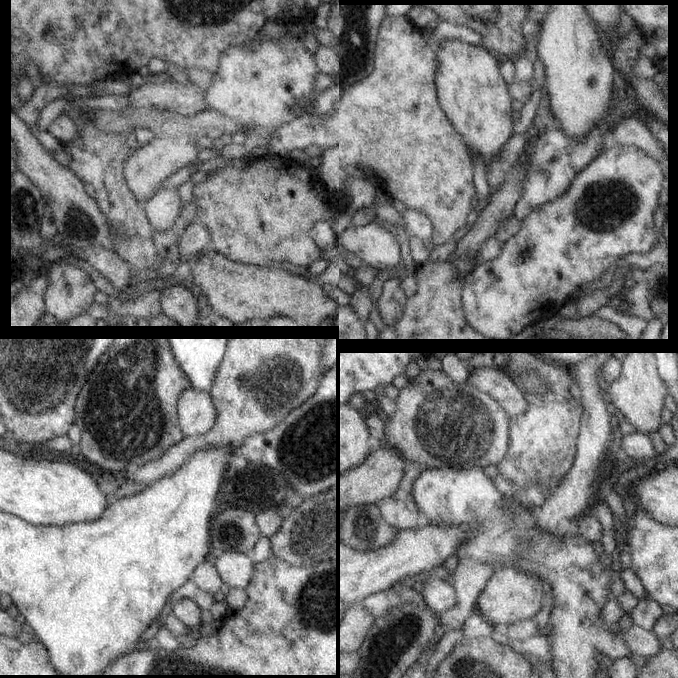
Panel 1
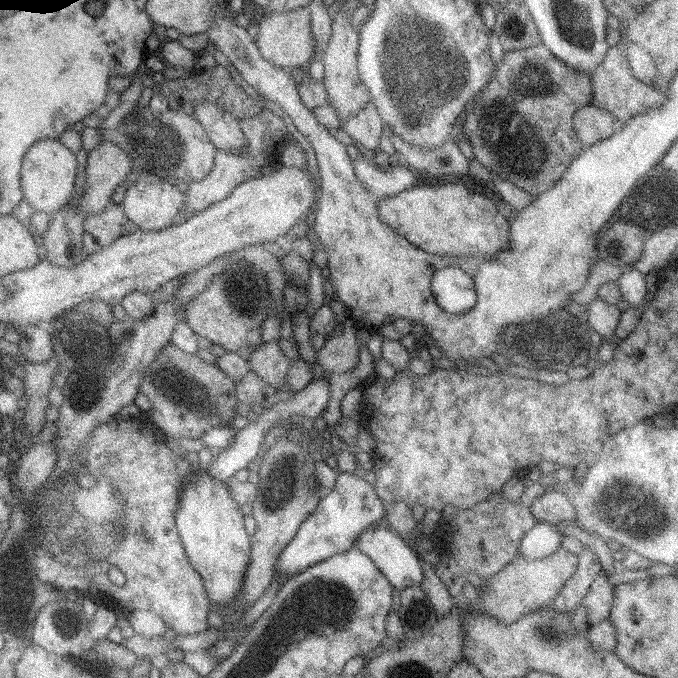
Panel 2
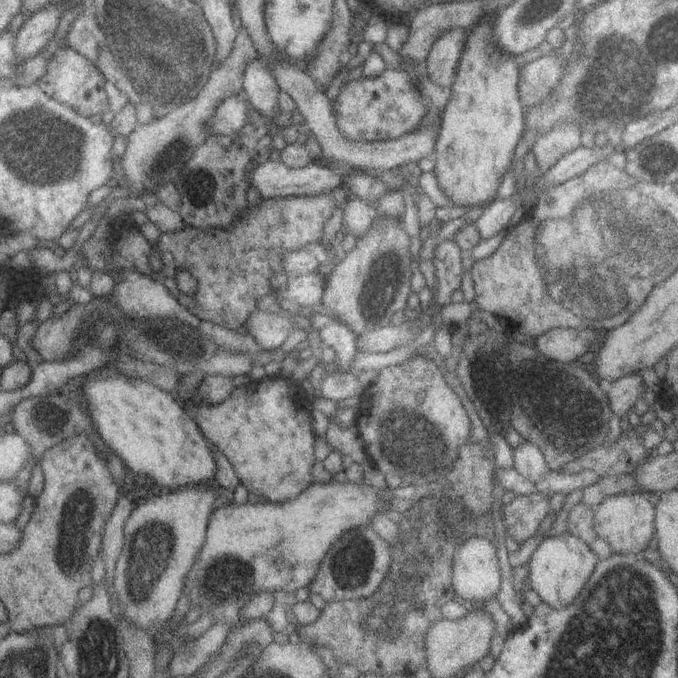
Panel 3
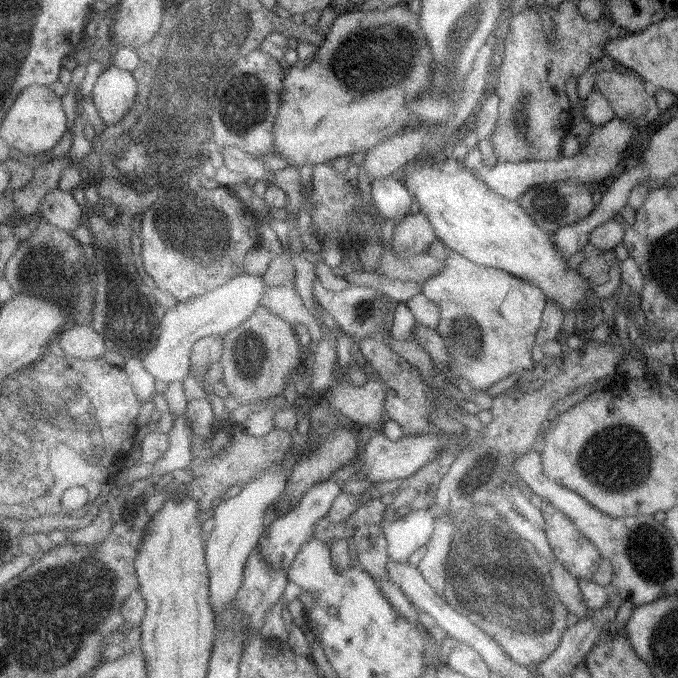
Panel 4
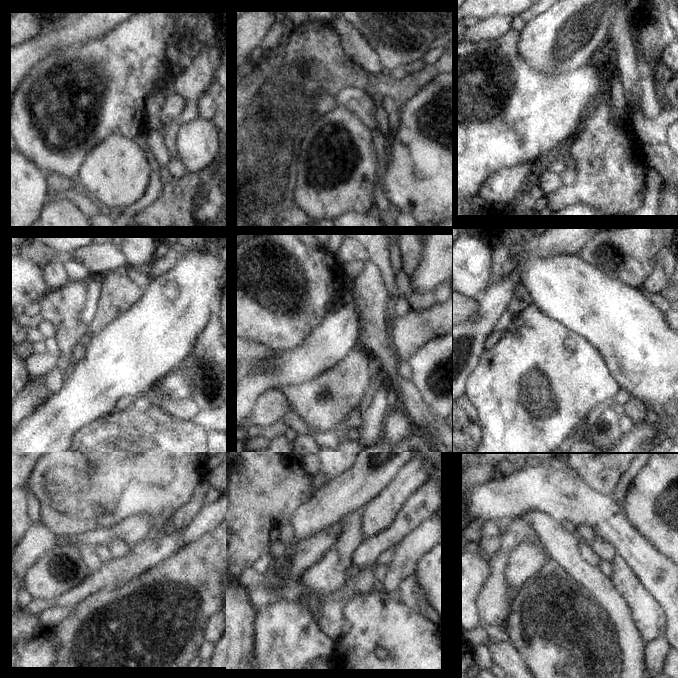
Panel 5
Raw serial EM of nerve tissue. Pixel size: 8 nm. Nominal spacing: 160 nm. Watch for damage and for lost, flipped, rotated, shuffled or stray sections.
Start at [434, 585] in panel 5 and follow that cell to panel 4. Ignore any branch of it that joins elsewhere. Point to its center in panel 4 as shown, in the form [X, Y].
[404, 537]

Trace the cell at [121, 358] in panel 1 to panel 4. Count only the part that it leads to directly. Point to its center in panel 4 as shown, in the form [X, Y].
[534, 118]

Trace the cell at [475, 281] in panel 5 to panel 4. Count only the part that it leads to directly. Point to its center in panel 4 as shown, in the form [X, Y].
[392, 201]

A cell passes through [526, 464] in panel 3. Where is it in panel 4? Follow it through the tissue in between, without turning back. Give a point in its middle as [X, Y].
[61, 209]

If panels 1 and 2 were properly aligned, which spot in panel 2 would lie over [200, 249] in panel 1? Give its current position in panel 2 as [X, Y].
[597, 656]

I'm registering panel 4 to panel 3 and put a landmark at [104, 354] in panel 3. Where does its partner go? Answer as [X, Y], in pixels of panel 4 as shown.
[515, 272]

